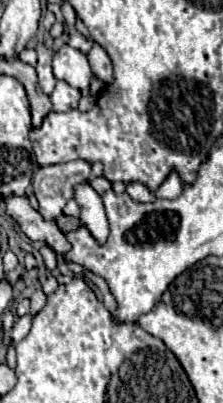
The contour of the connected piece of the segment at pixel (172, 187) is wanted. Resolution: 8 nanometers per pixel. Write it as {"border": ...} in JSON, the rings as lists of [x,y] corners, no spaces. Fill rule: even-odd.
{"border":[[[169,174],[169,178],[159,186],[155,196],[157,198],[177,198],[181,194],[181,190],[183,190],[183,184],[177,178],[177,174]]]}

